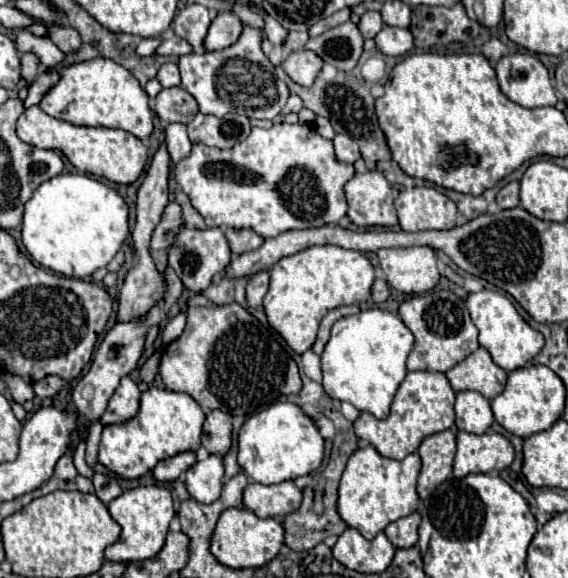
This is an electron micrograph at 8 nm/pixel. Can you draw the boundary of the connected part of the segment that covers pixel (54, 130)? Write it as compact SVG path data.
M37 105L22 112L16 124L16 133L26 144L39 149L44 147L44 149L62 150L62 154L78 168L78 172L106 178L116 184L136 182L148 163L148 149L134 134L103 127L74 126L70 122L49 116Z

